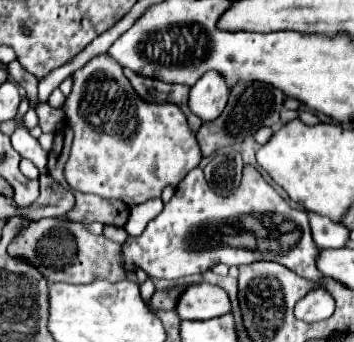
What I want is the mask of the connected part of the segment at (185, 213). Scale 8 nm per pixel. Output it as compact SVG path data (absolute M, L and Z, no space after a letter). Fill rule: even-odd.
M245 165L243 167L243 179L241 179L241 185L239 185L239 189L233 193L233 195L229 195L229 197L219 197L215 191L211 191L209 189L209 185L207 185L207 181L205 181L205 177L203 177L203 171L197 167L197 169L193 169L181 183L179 183L179 187L175 189L175 195L171 197L171 201L169 203L165 203L165 209L155 217L155 219L151 219L149 223L147 223L147 227L145 227L145 231L143 231L143 235L141 237L137 237L137 239L133 239L133 237L129 237L127 239L127 243L123 245L123 255L125 255L125 269L127 271L131 271L131 269L135 269L135 267L141 267L149 277L165 277L165 279L179 279L179 277L185 277L185 275L199 275L199 273L203 273L203 271L207 271L207 269L211 269L213 265L217 265L217 263L225 263L225 265L243 265L243 263L253 263L253 261L277 261L277 263L281 263L281 265L285 265L285 267L289 267L291 271L295 271L297 275L301 275L301 277L305 277L307 281L313 281L313 283L319 283L319 289L315 289L315 291L309 291L303 299L301 299L301 303L297 303L295 305L295 317L297 319L301 319L301 321L307 321L307 323L313 323L313 321L321 321L321 319L329 318L334 310L335 310L335 301L331 296L331 293L327 293L327 289L321 285L321 281L325 279L325 275L315 267L315 255L319 255L319 247L315 247L315 241L311 239L311 227L309 227L309 223L307 223L307 213L303 211L303 209L293 209L265 179L263 179L263 175L253 167L253 165ZM243 215L265 215L265 221L269 221L269 239L271 239L271 231L275 231L275 251L247 251L247 249L243 249L243 247L227 247L225 243L219 243L219 239L223 241L223 235L229 235L229 233L233 233L233 229L237 231L237 229L241 229L241 223L239 223L239 219L243 219Z

